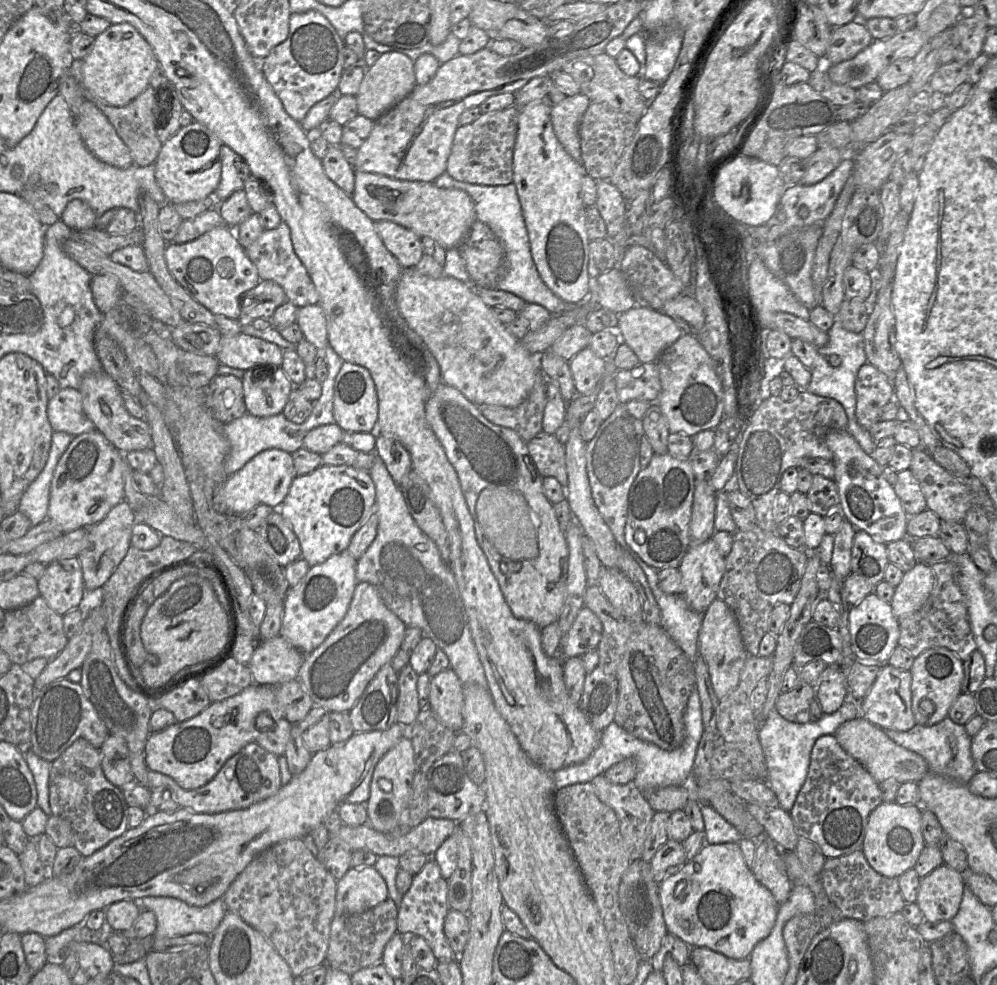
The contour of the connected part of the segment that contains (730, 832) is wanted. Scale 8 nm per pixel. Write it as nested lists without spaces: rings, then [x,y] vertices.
[[[708,804],[702,805],[706,844],[739,843],[743,835]]]

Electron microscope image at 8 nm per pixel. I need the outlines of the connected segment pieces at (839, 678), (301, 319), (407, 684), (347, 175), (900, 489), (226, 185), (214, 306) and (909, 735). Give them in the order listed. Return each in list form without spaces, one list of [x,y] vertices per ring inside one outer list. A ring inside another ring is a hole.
[[[828,667],[815,687],[815,698],[824,714],[836,712],[849,699],[845,671],[840,667]]]
[[[318,304],[299,307],[295,323],[302,331],[304,339],[319,352],[328,346],[327,321],[323,309]]]
[[[408,664],[398,673],[398,699],[396,702],[396,723],[410,727],[421,708],[417,692],[418,674]]]
[[[329,145],[321,163],[329,179],[351,196],[355,185],[355,169],[345,160],[340,145]]]
[[[910,469],[898,472],[898,480],[893,487],[909,517],[927,509],[927,501],[920,482]]]
[[[225,145],[220,147],[221,176],[213,193],[217,202],[227,199],[232,193],[243,190],[246,180],[251,176],[245,160]]]
[[[231,226],[215,227],[186,243],[167,243],[165,260],[170,273],[191,297],[214,315],[228,319],[240,319],[241,295],[260,281],[256,267],[239,244]]]
[[[949,717],[932,726],[916,724],[904,732],[884,731],[896,744],[920,755],[927,763],[930,773],[942,775],[958,784],[968,785],[977,772],[971,756],[972,738],[967,734],[964,725],[954,723]]]

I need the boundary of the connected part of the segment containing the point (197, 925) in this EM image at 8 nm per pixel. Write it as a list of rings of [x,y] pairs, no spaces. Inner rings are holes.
[[[146,896],[134,900],[142,910],[152,911],[157,920],[154,938],[171,938],[191,933],[212,935],[228,911],[222,898],[197,907],[173,897]]]

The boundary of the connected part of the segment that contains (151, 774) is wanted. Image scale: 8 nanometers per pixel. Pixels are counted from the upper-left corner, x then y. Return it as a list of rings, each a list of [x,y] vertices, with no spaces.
[[[251,742],[243,747],[224,763],[212,780],[194,790],[181,788],[175,780],[160,772],[149,770],[147,775],[147,788],[150,790],[165,787],[171,791],[172,798],[180,808],[207,814],[248,808],[252,804],[273,796],[281,786],[277,757],[256,742]]]

